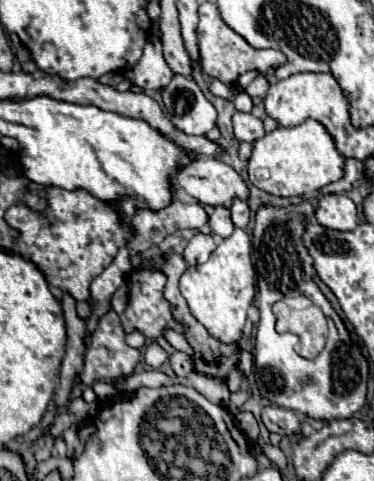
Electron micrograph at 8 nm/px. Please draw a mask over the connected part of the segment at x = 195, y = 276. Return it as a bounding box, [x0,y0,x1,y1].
[179,228,258,344]

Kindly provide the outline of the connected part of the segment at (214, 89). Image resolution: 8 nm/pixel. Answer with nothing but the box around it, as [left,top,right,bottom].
[209,78,236,101]

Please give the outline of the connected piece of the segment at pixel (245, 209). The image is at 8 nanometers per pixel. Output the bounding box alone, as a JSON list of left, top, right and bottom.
[231,198,249,228]

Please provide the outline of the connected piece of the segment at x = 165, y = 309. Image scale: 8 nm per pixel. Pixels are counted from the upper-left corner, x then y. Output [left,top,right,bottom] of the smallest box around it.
[119,268,185,340]

